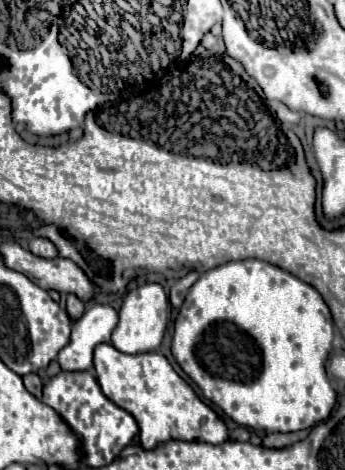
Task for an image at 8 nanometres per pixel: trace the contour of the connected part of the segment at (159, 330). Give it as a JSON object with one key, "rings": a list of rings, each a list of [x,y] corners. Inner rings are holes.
{"rings":[[[145,282],[137,290],[133,290],[133,292],[129,290],[127,296],[123,298],[123,304],[119,310],[119,322],[117,322],[113,338],[111,338],[113,346],[127,354],[157,350],[163,340],[163,334],[165,334],[165,326],[167,326],[167,318],[169,318],[167,314],[169,314],[169,298],[159,282]]]}

